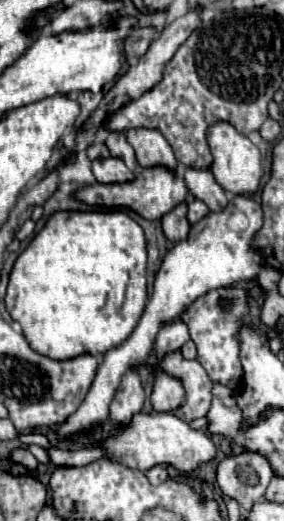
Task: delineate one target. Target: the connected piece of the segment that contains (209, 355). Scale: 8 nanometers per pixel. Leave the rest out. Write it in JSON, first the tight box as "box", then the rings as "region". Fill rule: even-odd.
{"box":[180,287,250,389],"region":[[[220,287],[214,291],[208,291],[206,295],[198,297],[182,315],[180,321],[188,327],[190,339],[194,341],[198,349],[198,361],[206,369],[208,377],[214,383],[222,383],[228,389],[236,389],[242,383],[244,369],[240,363],[240,341],[238,341],[238,331],[248,323],[250,311],[248,311],[248,291],[238,289],[238,287]],[[220,299],[230,299],[232,307],[230,311],[222,311],[218,305]]]}

